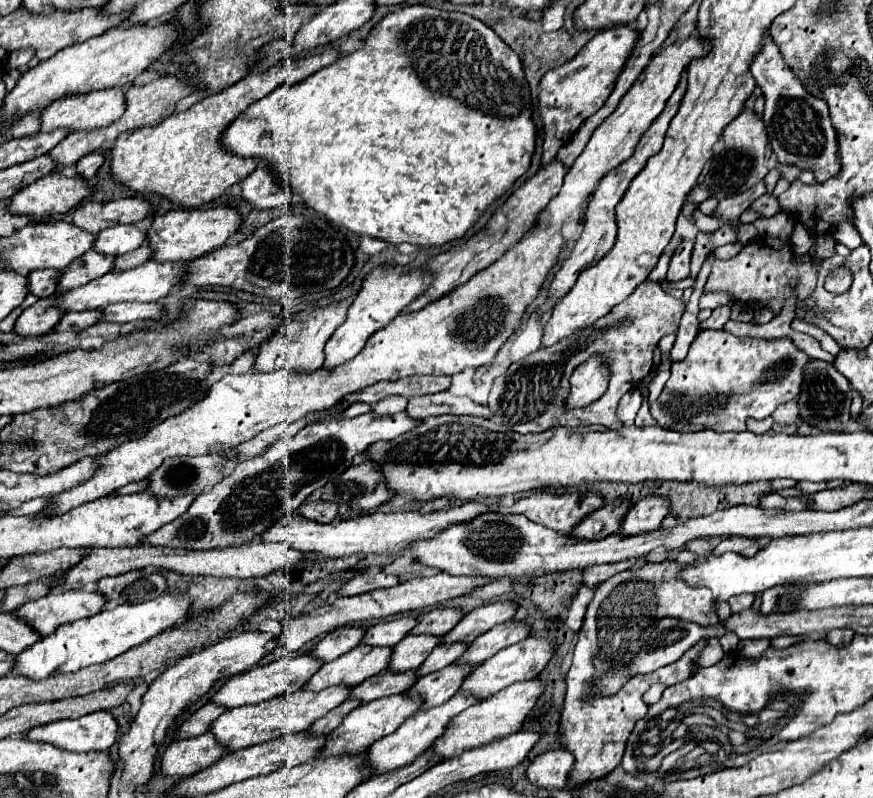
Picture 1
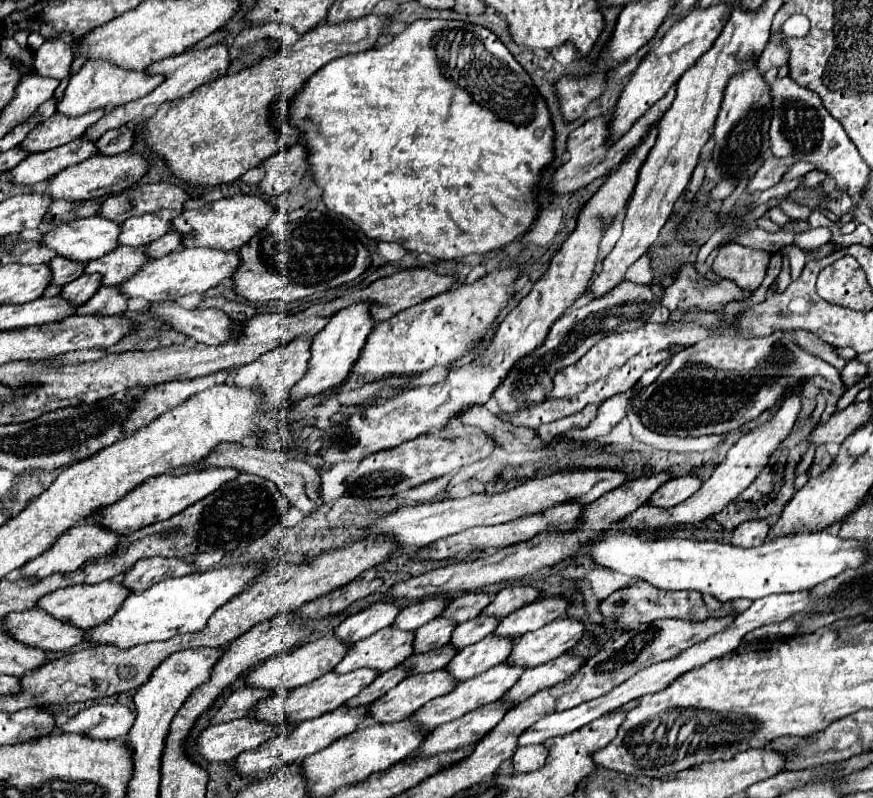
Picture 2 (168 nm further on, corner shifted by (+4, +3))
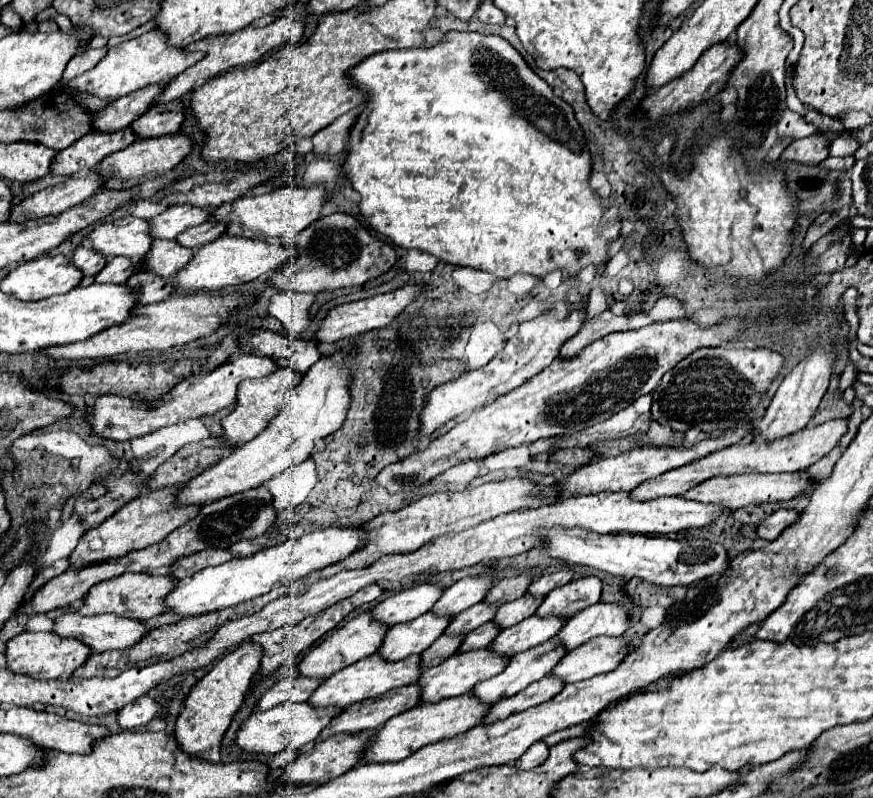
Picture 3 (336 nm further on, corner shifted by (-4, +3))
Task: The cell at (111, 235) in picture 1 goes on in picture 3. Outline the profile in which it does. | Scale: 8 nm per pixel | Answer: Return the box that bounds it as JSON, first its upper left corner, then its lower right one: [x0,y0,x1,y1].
[151,205,211,239]

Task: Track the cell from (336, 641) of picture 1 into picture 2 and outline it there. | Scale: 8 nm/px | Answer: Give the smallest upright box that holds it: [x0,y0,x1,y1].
[333,601,399,645]

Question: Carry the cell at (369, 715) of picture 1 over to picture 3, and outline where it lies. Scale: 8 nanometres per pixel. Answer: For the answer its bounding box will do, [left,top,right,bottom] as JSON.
[417,649,509,703]

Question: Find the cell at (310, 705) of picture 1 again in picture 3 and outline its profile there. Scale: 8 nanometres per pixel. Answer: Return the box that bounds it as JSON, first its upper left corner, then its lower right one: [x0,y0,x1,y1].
[309,653,421,707]

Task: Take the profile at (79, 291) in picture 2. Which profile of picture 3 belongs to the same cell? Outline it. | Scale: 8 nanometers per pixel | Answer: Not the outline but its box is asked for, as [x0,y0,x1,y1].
[95,257,135,283]

